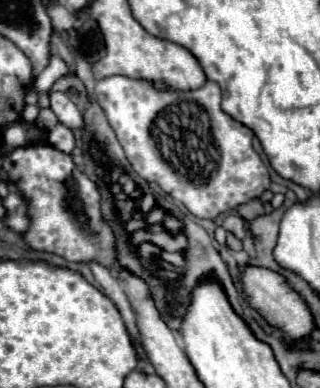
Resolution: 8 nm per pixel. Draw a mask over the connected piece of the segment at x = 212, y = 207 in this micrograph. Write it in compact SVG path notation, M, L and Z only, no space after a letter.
M114 75L96 81L94 97L104 109L134 171L146 181L158 183L172 199L184 203L194 217L216 219L222 213L234 211L238 205L258 199L270 189L268 169L252 147L254 133L220 109L220 87L216 83L206 81L206 85L196 91L170 93L156 91L148 81Z

